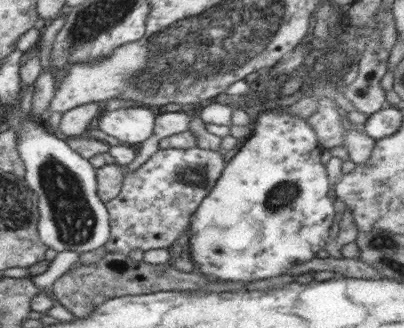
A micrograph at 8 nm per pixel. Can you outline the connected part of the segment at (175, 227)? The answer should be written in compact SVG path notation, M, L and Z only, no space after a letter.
M194 146L188 149L159 149L139 169L125 173L120 194L105 203L110 220L110 238L103 246L107 252L126 254L133 249L166 249L183 235L191 233L191 217L208 196L226 167L222 150L214 151Z

